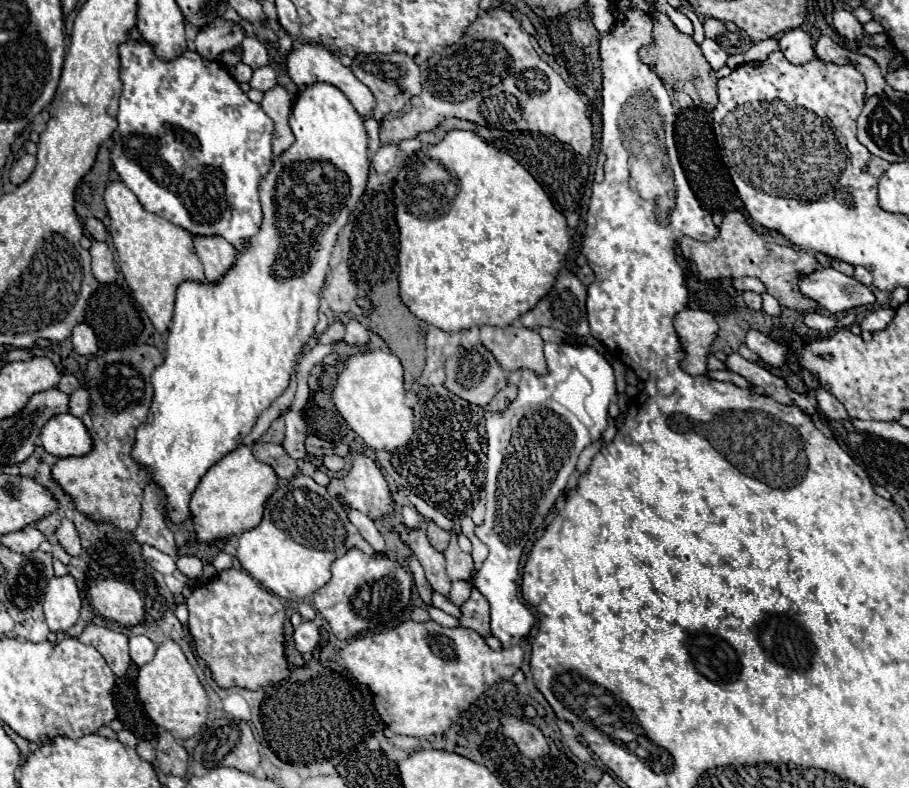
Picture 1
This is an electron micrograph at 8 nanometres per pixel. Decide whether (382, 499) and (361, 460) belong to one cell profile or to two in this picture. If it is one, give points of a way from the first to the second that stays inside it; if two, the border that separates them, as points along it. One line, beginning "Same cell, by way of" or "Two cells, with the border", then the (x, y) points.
Same cell, by way of (365, 484)

